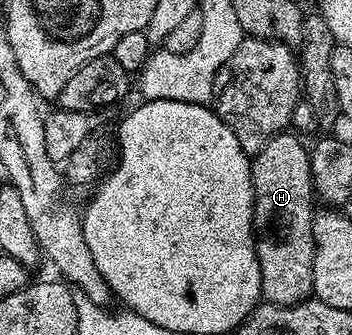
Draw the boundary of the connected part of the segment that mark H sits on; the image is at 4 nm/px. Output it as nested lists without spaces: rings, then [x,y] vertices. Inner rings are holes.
[[[290,135],[272,137],[259,152],[253,153],[250,165],[254,187],[254,249],[260,262],[262,300],[271,304],[299,304],[301,300],[311,299],[314,290],[314,179],[307,145],[302,145],[297,135]]]

